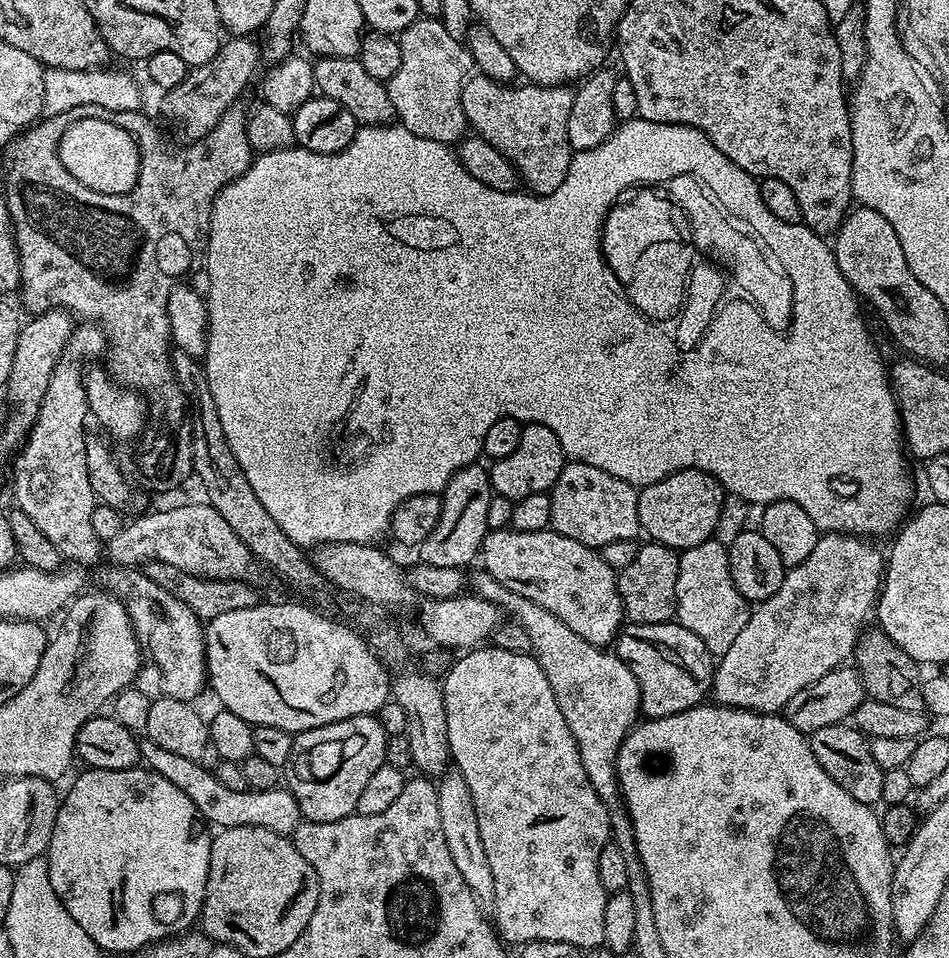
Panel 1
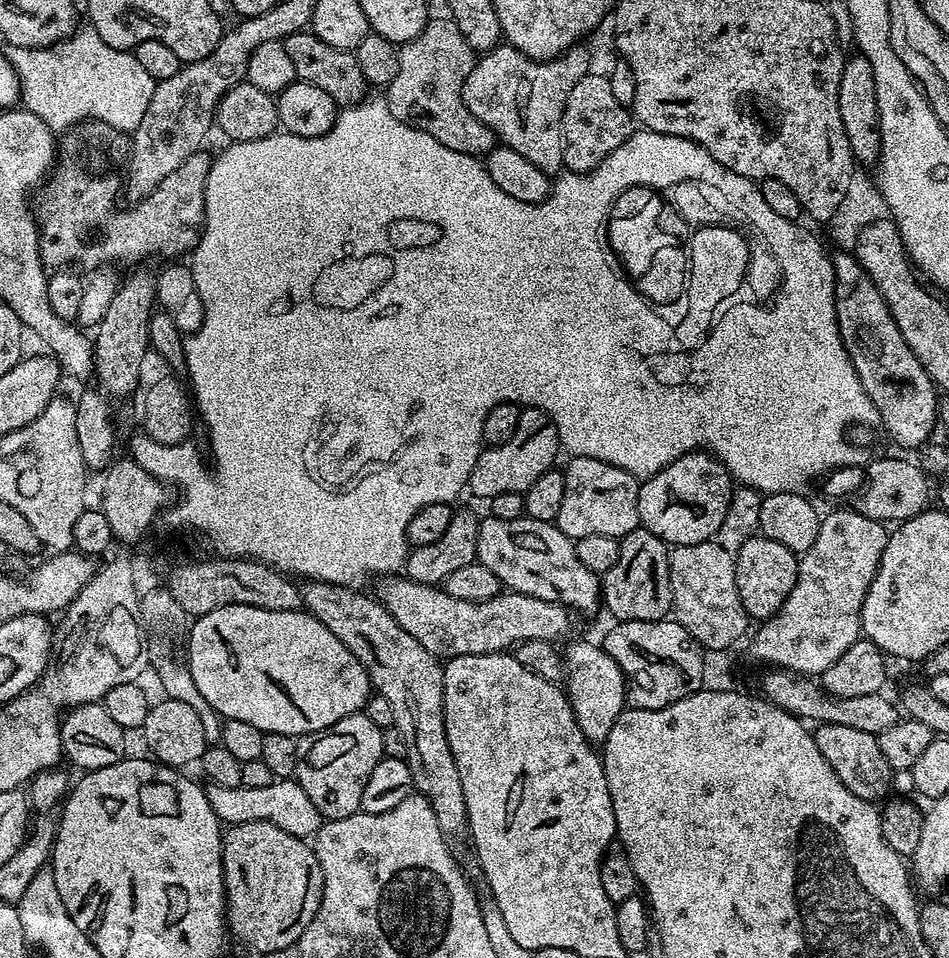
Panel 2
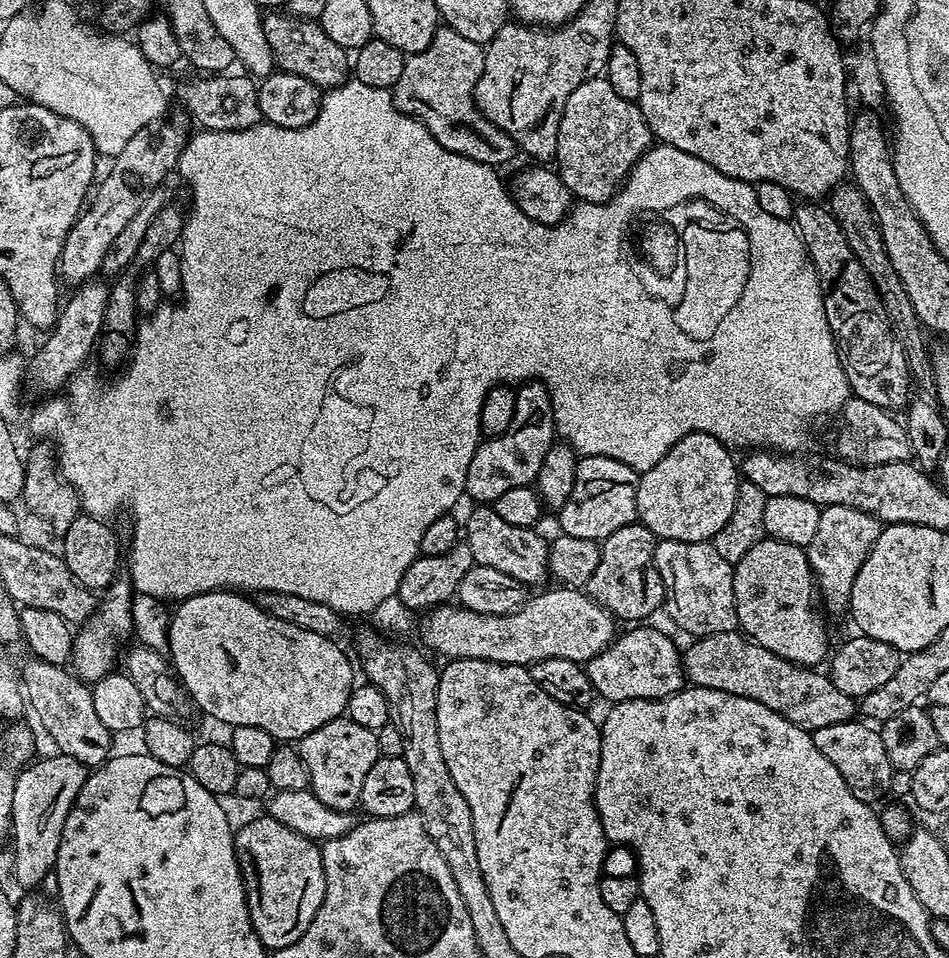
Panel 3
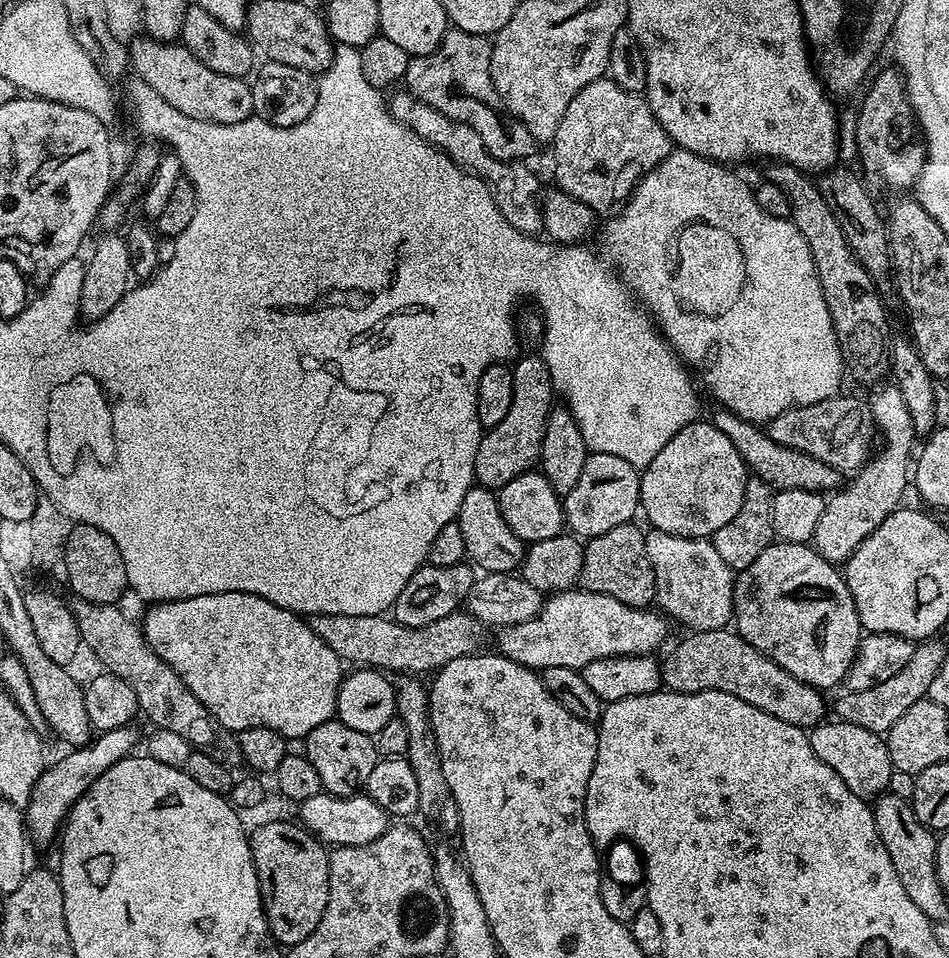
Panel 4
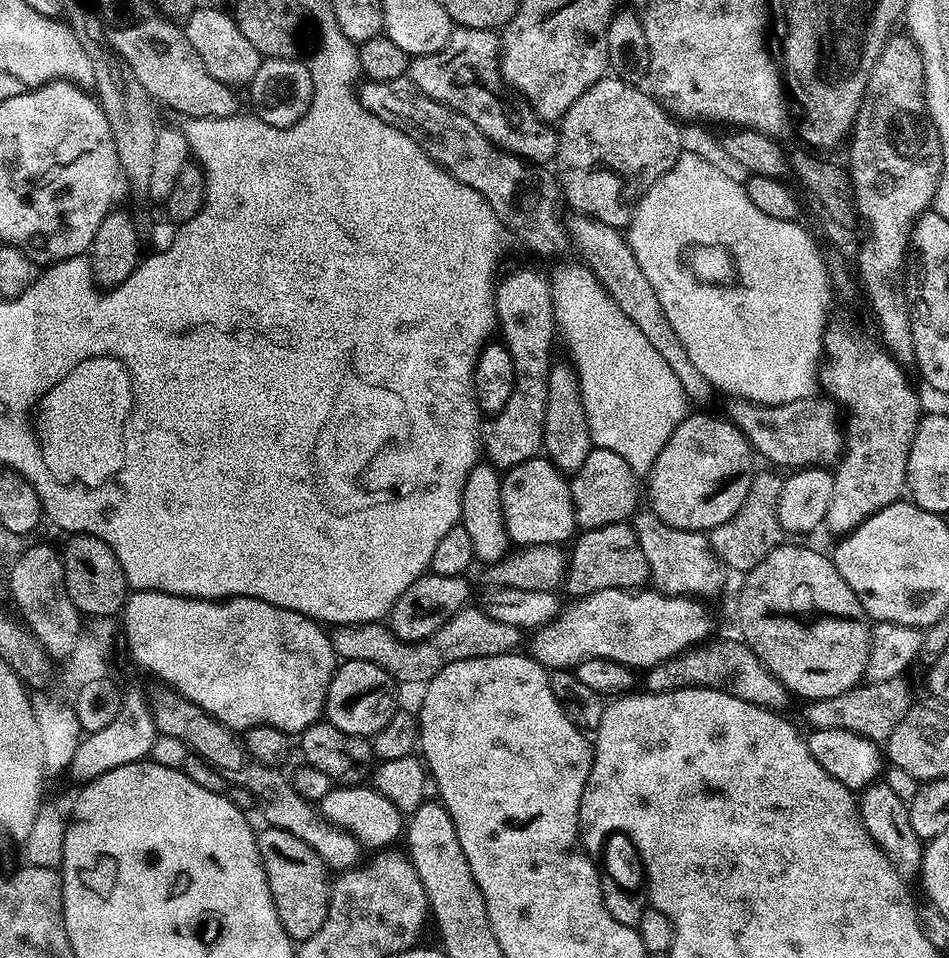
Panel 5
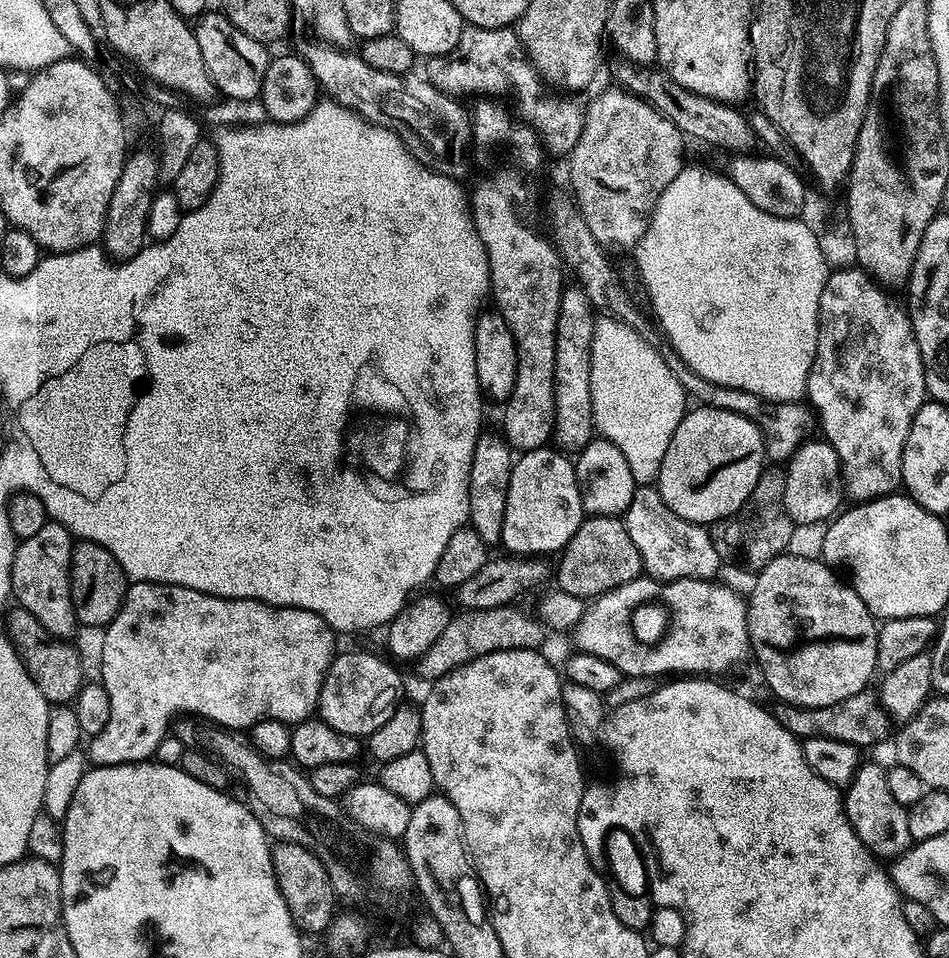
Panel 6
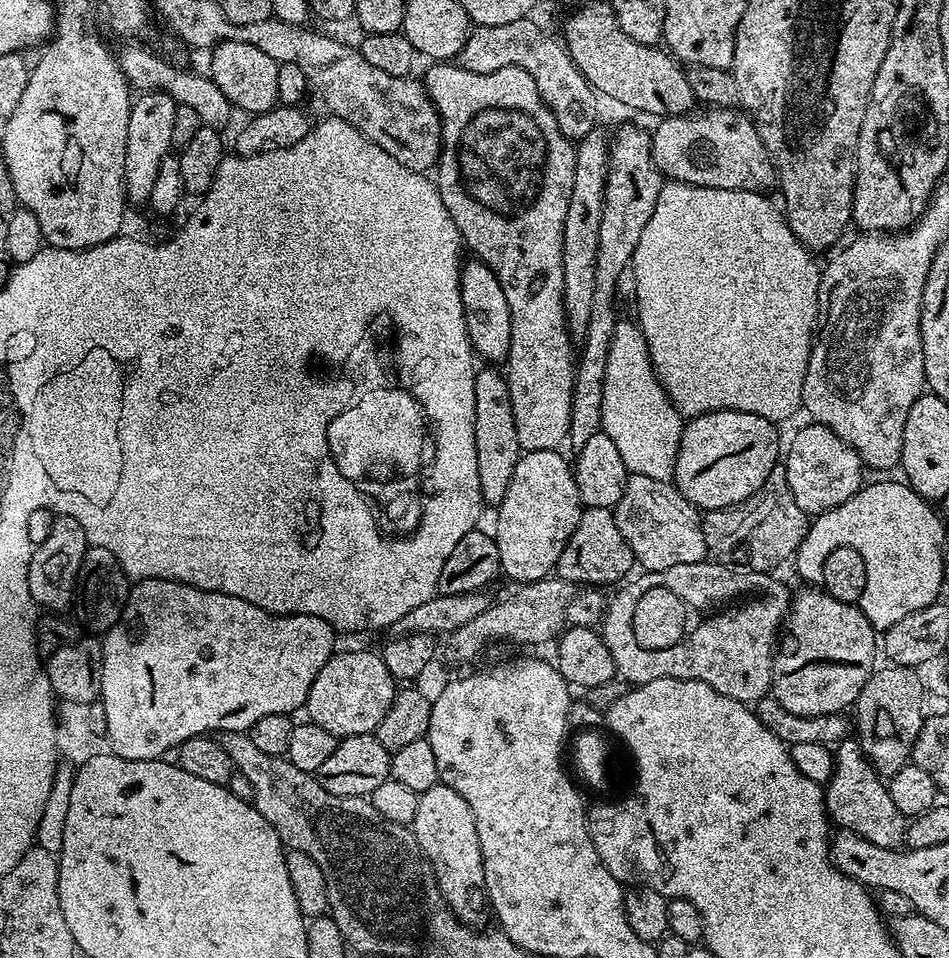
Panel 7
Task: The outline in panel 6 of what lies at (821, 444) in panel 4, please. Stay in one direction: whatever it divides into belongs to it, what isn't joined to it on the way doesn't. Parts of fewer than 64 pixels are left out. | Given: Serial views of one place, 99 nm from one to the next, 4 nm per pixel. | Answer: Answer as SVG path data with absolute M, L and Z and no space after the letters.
M673 359L671 363L668 364L668 369L674 378L678 378L678 386L682 386L685 397L692 399L693 396L693 398L696 399L695 403L697 405L705 408L717 408L718 410L730 410L734 414L742 414L746 418L750 418L750 422L754 422L758 425L761 434L764 436L764 450L769 461L787 461L788 457L793 456L793 454L796 453L797 448L804 443L806 439L806 433L804 433L804 431L808 428L808 416L810 420L810 412L803 403L777 404L772 403L769 400L760 400L754 394L748 392L735 392L734 389L730 388L717 388L716 385L707 384L705 380L694 375L693 372L682 363L682 361L677 359Z

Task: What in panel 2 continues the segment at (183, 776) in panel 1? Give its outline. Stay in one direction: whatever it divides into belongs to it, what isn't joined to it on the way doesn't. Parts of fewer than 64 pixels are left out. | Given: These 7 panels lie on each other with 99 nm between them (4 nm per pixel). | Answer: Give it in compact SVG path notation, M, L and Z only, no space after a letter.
M292 778L273 779L270 786L261 786L259 790L250 790L243 786L231 788L208 784L206 793L214 814L224 826L246 822L270 822L278 826L278 830L286 830L286 834L312 838L315 837L322 823L321 814L314 806L314 802L306 798L306 790L302 790L302 786Z

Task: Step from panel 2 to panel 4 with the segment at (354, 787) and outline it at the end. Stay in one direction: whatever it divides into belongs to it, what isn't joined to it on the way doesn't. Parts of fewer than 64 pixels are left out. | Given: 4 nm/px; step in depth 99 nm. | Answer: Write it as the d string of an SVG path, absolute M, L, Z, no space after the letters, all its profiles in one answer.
M335 718L322 722L322 726L314 726L308 736L303 737L303 755L318 770L321 789L332 796L354 796L367 785L370 770L374 770L378 753L373 737L362 734L358 730L350 730L342 721Z

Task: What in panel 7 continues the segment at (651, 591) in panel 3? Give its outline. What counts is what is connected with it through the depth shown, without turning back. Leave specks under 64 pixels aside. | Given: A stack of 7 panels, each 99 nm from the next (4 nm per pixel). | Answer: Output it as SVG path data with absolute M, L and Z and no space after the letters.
M584 508L574 534L570 534L558 558L554 572L559 579L569 580L577 586L605 586L619 585L629 575L627 572L631 568L634 568L632 551L626 538L622 538L622 530L618 530L615 511L610 508Z

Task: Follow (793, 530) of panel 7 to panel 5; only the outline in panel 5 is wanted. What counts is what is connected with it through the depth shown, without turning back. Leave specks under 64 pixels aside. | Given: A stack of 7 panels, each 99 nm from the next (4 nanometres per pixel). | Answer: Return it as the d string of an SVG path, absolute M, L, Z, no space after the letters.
M757 471L746 494L746 502L742 502L738 514L734 514L734 518L730 518L722 526L713 528L710 533L712 551L725 569L733 568L739 574L747 574L754 570L754 566L758 566L760 557L774 551L785 535L778 522L778 494L782 494L784 481L779 471L768 471L772 472Z

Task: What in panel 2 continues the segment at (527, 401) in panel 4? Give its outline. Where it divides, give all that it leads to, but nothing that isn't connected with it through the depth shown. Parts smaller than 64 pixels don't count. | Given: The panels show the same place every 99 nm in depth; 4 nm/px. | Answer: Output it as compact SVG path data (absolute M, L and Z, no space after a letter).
M535 406L523 409L518 418L514 434L504 444L488 446L480 453L474 470L468 476L467 487L476 496L491 498L507 492L525 493L542 478L542 474L553 471L556 455L561 455L560 435L548 413Z

